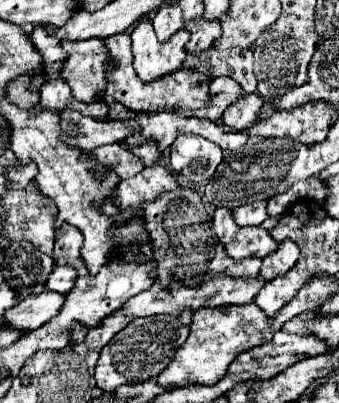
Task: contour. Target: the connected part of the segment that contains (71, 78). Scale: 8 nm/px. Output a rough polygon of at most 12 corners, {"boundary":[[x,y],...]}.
{"boundary":[[101,38],[65,40],[63,80],[79,102],[99,100],[111,56]]}

